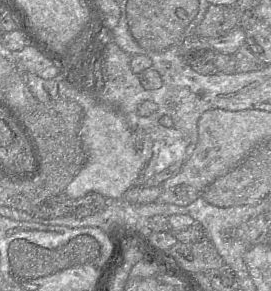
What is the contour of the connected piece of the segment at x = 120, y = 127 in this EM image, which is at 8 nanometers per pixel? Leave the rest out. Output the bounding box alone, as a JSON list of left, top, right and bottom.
[64,102,142,201]

